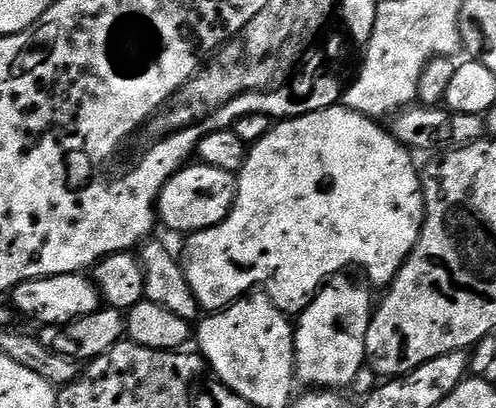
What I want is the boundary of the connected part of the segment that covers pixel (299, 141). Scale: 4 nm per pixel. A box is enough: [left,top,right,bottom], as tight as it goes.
[182,104,424,316]

